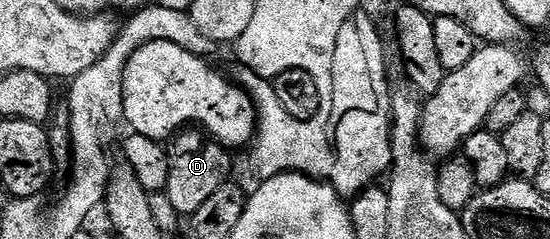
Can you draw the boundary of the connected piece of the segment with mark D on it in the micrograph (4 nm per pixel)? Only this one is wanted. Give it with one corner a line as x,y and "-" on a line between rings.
201,129
182,130
172,143
173,147
168,148
170,177
164,192
181,217
191,217
211,198
211,193
219,189
219,185
230,182
229,170
233,163
229,160
230,152

